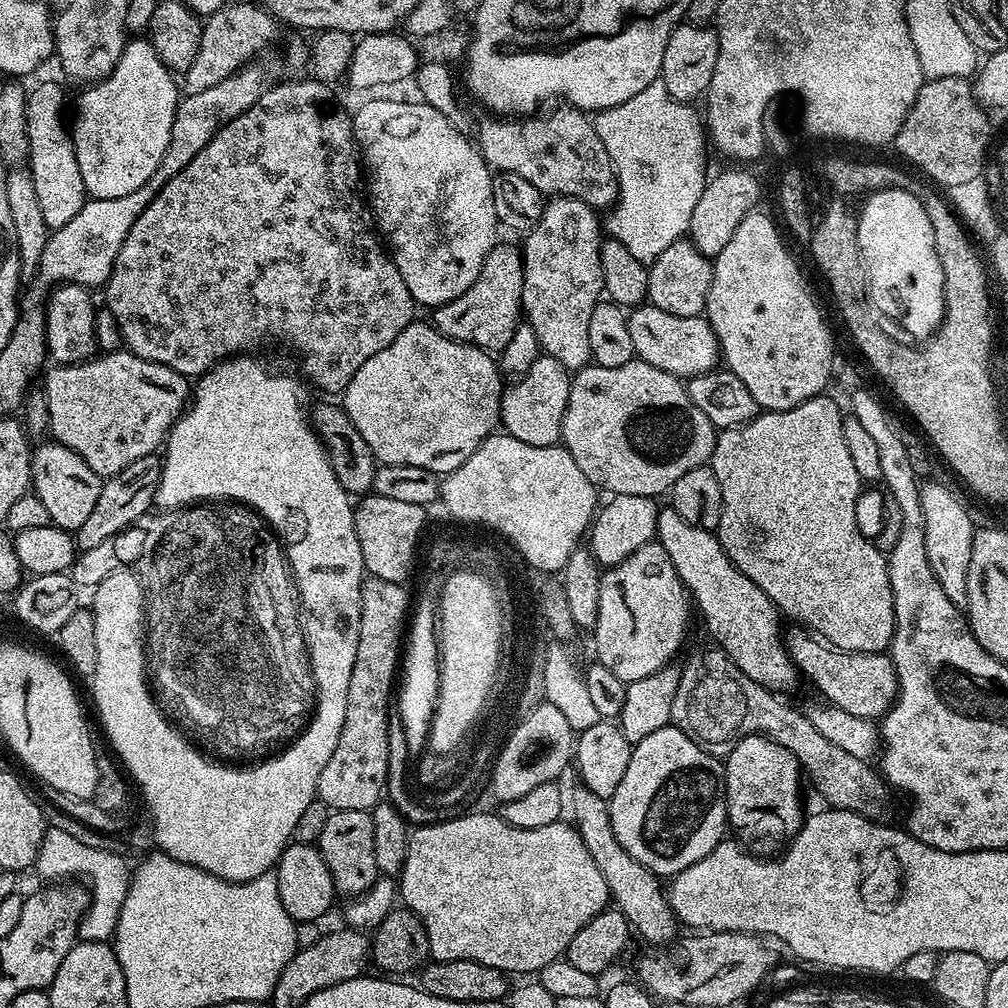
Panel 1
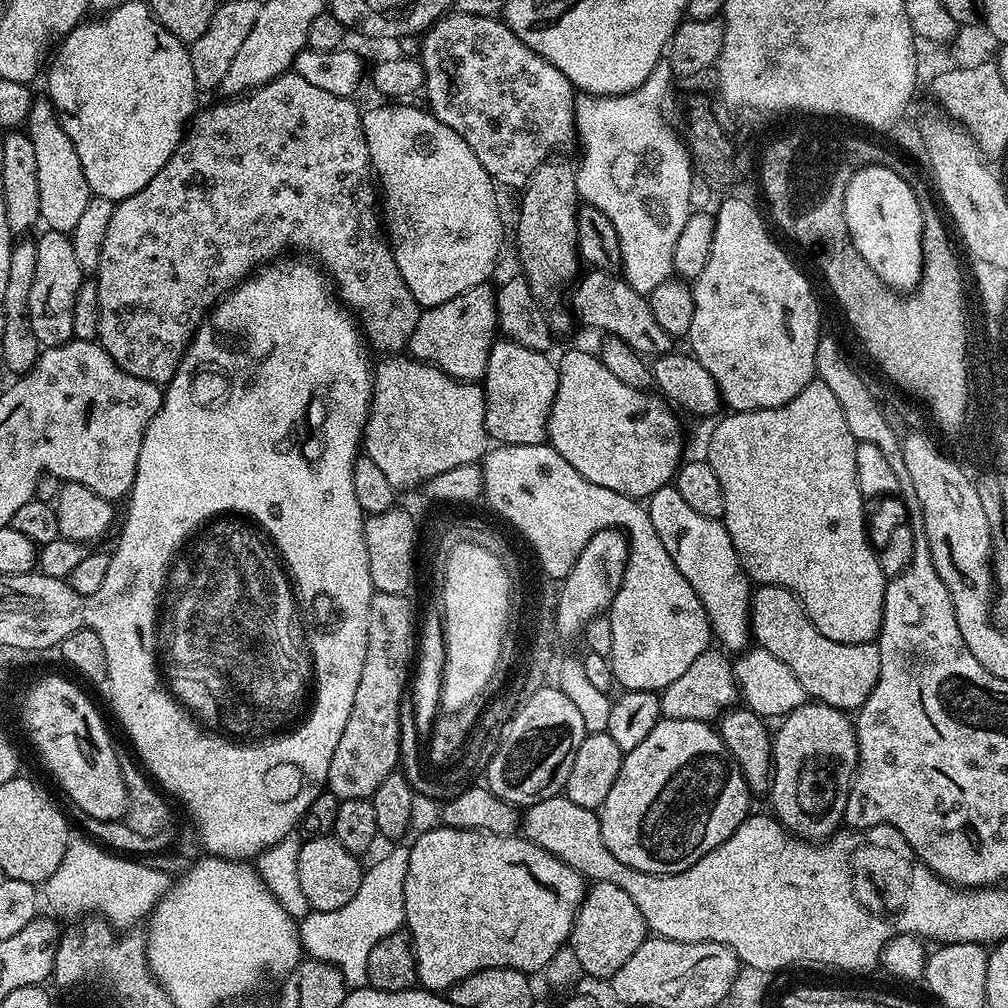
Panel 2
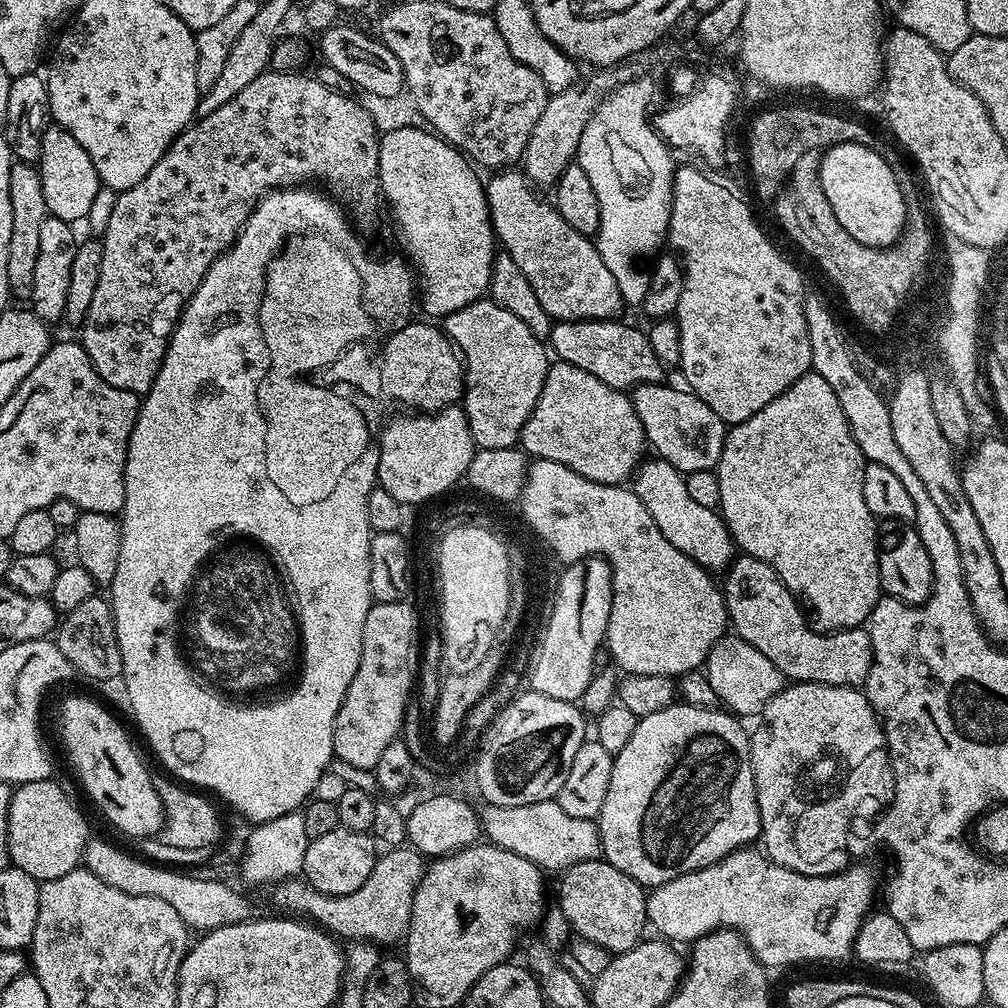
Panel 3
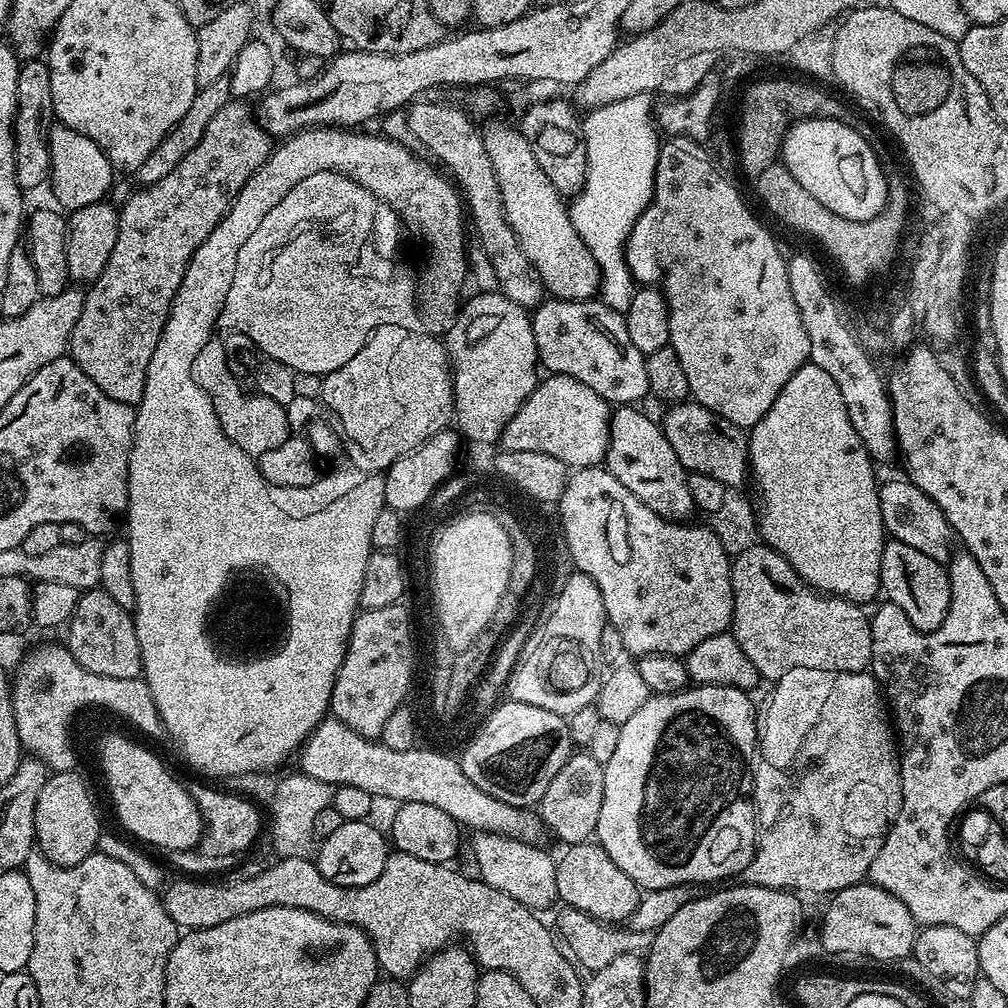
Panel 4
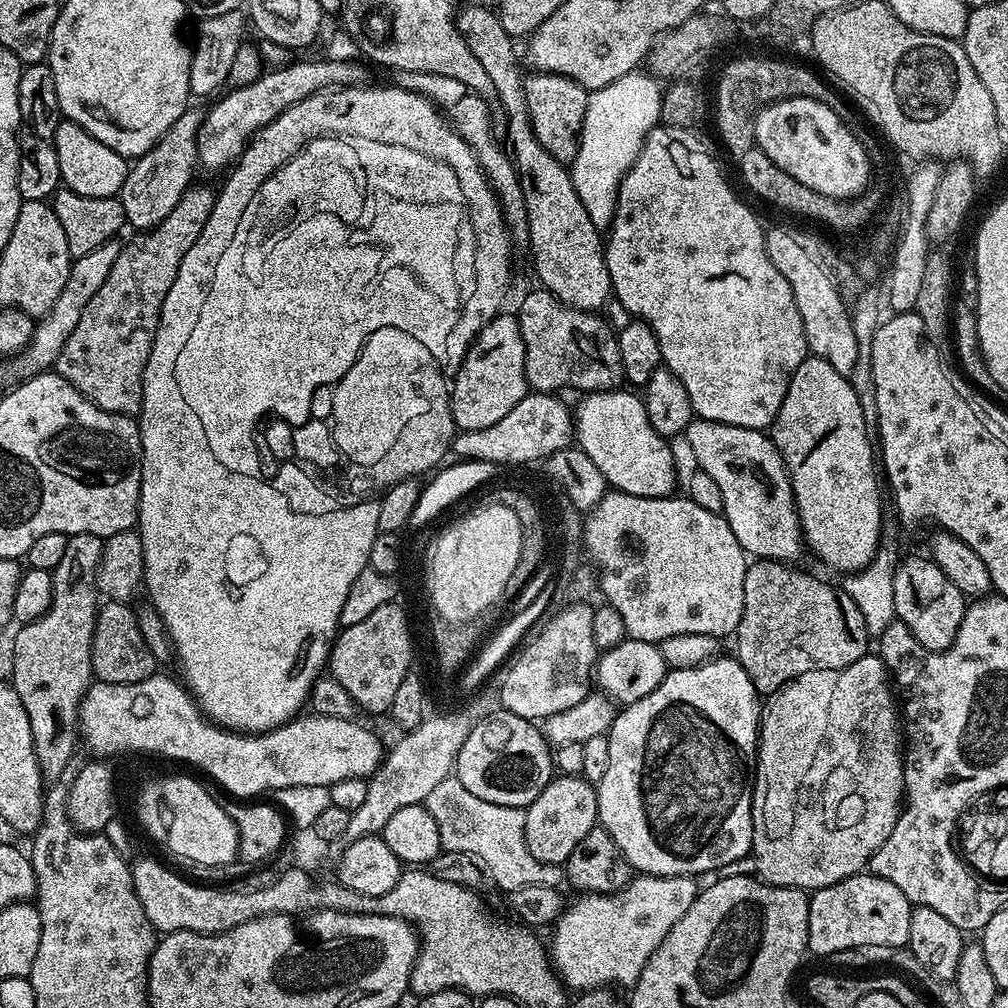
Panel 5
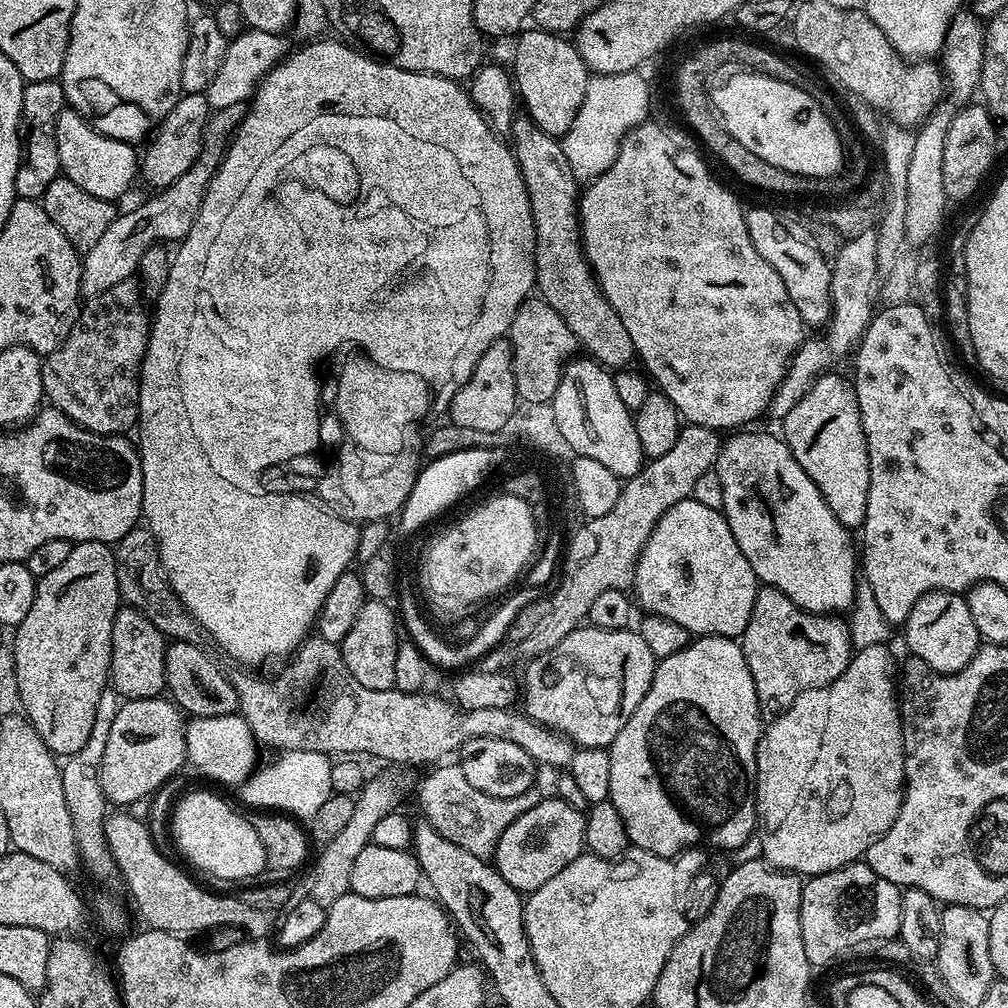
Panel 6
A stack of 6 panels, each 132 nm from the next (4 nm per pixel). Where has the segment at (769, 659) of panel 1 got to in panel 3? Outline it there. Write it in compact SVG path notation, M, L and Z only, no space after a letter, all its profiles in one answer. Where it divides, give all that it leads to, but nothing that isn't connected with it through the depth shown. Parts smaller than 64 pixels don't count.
M659 458L645 459L634 473L636 497L642 502L642 506L646 506L646 510L650 510L654 526L662 530L662 535L666 538L666 542L670 542L670 546L678 546L682 554L694 558L709 572L723 573L734 559L732 535L717 509L701 506L688 493L684 477L685 473L670 466L670 462Z

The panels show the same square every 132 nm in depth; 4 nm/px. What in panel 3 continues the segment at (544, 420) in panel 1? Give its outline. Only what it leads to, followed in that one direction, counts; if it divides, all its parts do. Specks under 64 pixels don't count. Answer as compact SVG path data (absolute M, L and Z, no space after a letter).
M491 298L474 300L469 305L462 306L456 313L443 317L442 331L449 340L458 345L462 353L464 365L462 407L477 449L502 450L517 447L522 430L526 426L526 418L530 418L542 394L542 386L546 382L550 352L545 341L530 334L530 326L526 326L522 318L510 314L510 310L498 306Z

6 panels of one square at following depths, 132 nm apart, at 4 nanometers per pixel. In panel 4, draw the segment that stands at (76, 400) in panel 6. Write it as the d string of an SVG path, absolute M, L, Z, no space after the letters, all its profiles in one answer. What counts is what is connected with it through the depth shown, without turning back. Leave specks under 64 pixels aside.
M230 99L210 120L194 150L190 150L170 174L153 184L137 187L119 209L118 242L114 242L114 250L110 250L106 270L102 270L100 277L84 292L82 315L68 343L68 352L72 360L82 366L82 374L86 374L86 378L90 378L102 394L118 402L139 405L146 386L150 358L154 358L154 350L162 338L164 323L172 309L172 299L178 286L182 286L182 278L194 250L206 242L242 186L246 186L249 178L274 151L273 137L258 123L253 109L244 104L247 103L243 99Z

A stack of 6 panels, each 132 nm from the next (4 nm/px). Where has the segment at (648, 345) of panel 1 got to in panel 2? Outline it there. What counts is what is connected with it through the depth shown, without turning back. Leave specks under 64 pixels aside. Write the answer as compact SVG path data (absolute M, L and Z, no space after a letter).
M611 271L586 272L575 281L571 289L573 292L570 312L579 323L581 320L582 323L597 328L600 334L622 338L622 342L626 342L645 358L655 358L663 356L665 352L673 351L674 337L666 334L666 330L662 330L662 326L654 322L654 310L650 310L647 295L632 289L625 279Z

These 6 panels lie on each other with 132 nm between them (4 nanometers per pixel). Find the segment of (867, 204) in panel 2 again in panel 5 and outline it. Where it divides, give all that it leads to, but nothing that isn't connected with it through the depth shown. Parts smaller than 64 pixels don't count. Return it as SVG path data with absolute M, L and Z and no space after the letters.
M790 97L766 104L755 114L756 138L755 147L777 164L790 178L798 178L802 186L810 186L810 190L818 190L818 194L826 194L830 198L851 200L860 195L868 185L869 163L860 140L854 132L847 128L842 118L828 105L814 98Z

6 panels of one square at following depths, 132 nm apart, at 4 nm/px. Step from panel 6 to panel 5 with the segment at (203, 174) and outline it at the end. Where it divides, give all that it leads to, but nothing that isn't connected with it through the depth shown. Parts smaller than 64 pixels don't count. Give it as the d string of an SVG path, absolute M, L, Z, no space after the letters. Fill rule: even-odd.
M319 58L320 60L300 60L297 64L288 64L285 68L276 68L273 72L264 70L259 78L244 85L241 88L233 88L225 91L219 97L220 101L208 108L204 113L204 120L197 134L197 158L199 167L205 168L208 172L216 172L219 168L227 169L240 159L245 148L248 147L249 140L264 128L270 122L274 122L274 118L278 118L278 114L282 114L290 106L294 106L298 102L302 102L302 98L310 98L310 94L315 92L323 92L330 88L351 88L360 86L365 83L363 63L347 60L346 62L338 62L337 60L329 60L327 58ZM113 238L98 246L98 250L90 250L90 254L82 254L73 259L66 286L62 286L62 294L58 294L58 302L50 306L46 315L39 317L28 345L11 357L10 364L17 381L49 371L55 365L58 354L62 354L62 346L66 346L66 338L70 338L74 326L78 326L78 318L82 318L82 310L86 310L86 302L90 302L94 294L98 294L98 286L102 286L102 282L106 282L107 276L110 275L110 266L114 266L114 258L118 258L122 247L121 241L118 241L119 239Z

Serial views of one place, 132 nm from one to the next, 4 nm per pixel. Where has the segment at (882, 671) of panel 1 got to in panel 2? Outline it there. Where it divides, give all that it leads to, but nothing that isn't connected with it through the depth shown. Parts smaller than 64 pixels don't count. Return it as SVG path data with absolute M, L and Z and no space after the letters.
M762 584L753 591L750 632L759 647L770 650L770 654L774 654L774 658L778 658L781 662L786 662L786 666L790 666L794 678L798 678L798 682L802 682L802 690L806 690L813 701L845 710L859 710L866 702L866 698L870 698L870 694L878 682L878 670L882 670L879 643L843 644L826 638L826 634L822 634L816 629L814 622L804 612L804 607L800 605L799 598L789 588Z

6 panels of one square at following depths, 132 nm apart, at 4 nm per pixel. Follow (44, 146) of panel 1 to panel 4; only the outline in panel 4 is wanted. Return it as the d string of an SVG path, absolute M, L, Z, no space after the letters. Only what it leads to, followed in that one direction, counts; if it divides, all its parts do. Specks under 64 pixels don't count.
M59 122L53 123L48 141L52 167L50 189L57 200L55 203L64 210L101 203L109 195L114 181L114 169L104 151L90 142L86 134L78 134L78 130L70 130L70 126Z

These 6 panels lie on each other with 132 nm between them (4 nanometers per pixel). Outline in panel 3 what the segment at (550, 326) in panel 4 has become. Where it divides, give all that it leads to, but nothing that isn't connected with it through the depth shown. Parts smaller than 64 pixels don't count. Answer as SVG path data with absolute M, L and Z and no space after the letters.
M562 320L553 323L550 348L556 360L570 362L594 374L598 382L621 390L631 390L639 384L658 384L665 379L666 369L658 362L654 350L650 350L647 331L642 327L631 328L614 320Z

